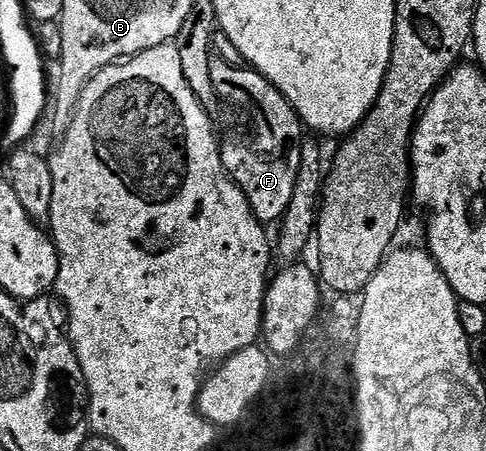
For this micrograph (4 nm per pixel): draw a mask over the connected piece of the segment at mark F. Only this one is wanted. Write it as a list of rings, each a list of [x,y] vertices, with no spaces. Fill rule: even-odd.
[[[213,58],[210,62],[211,81],[217,91],[217,99],[226,105],[234,104],[245,111],[245,120],[250,124],[249,132],[237,132],[220,141],[219,155],[225,172],[243,190],[255,218],[266,226],[276,225],[282,219],[291,204],[292,194],[295,192],[296,174],[300,166],[301,139],[303,125],[301,117],[287,102],[287,98],[263,74],[248,66],[236,68],[227,62]]]

